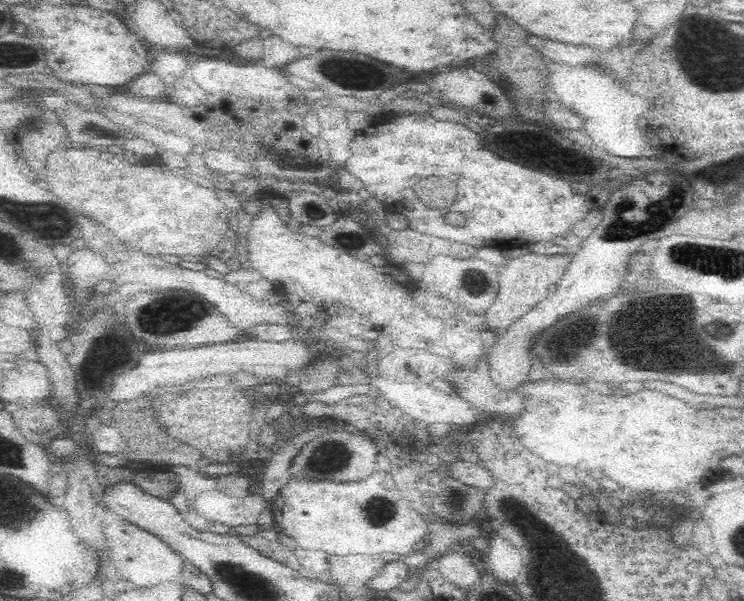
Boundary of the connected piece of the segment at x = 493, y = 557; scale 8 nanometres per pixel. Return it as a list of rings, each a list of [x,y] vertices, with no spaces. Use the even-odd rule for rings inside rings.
[[[495,533],[487,535],[489,549],[486,554],[482,554],[482,558],[486,561],[485,567],[499,580],[514,585],[516,576],[523,567],[522,555],[518,547],[504,539],[502,535]]]

